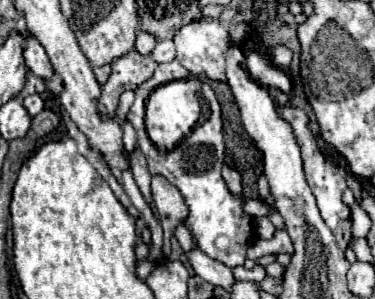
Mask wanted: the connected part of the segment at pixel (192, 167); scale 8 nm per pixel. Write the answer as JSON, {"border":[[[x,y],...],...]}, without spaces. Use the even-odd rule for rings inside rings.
{"border":[[[178,60],[166,62],[166,64],[158,64],[156,72],[152,74],[152,78],[148,78],[144,84],[140,84],[136,88],[136,100],[126,116],[128,122],[132,122],[136,136],[138,136],[138,144],[140,150],[144,152],[146,160],[148,160],[148,170],[150,176],[164,176],[172,186],[176,186],[184,198],[184,204],[188,206],[188,220],[184,220],[184,226],[192,232],[196,246],[210,256],[212,260],[218,260],[230,268],[234,266],[242,266],[246,260],[246,248],[248,244],[254,240],[254,222],[250,216],[246,216],[242,212],[242,200],[236,198],[234,194],[230,194],[230,190],[226,188],[222,176],[220,176],[220,168],[224,164],[224,136],[222,136],[222,114],[220,114],[220,104],[216,100],[214,90],[210,88],[210,96],[206,98],[210,108],[212,108],[212,116],[208,122],[196,126],[190,136],[178,144],[174,150],[162,154],[156,150],[156,146],[150,142],[146,128],[144,128],[144,104],[150,96],[150,92],[170,80],[182,80],[188,78],[190,72],[186,68],[180,66]]]}

